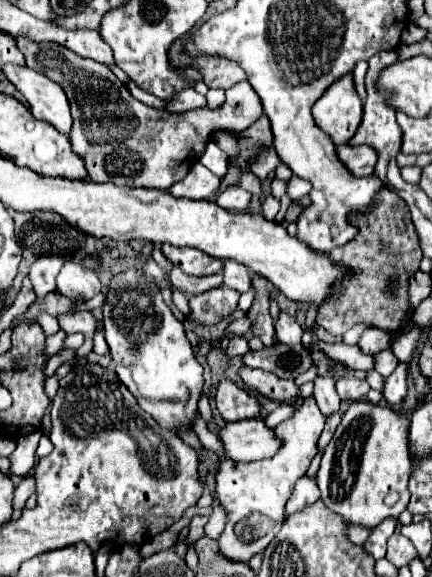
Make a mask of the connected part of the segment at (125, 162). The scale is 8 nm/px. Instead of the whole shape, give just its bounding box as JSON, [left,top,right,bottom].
[17,38,263,190]

